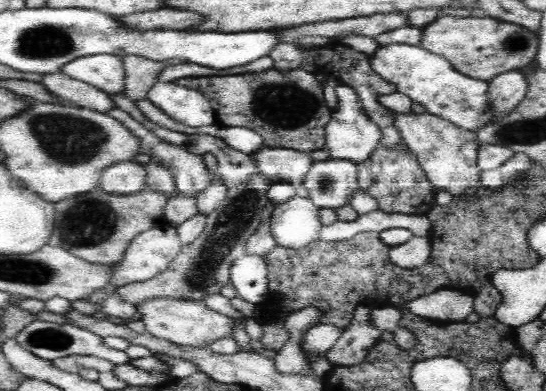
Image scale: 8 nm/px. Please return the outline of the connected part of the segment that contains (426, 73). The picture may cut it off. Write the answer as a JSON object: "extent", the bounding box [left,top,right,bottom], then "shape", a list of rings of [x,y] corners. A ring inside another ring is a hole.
{"extent":[369,41,488,130],"shape":[[[393,41],[377,47],[369,58],[374,73],[397,85],[415,104],[421,104],[426,113],[443,118],[469,130],[481,128],[484,116],[484,96],[488,81],[459,72],[451,61],[409,42]]]}

